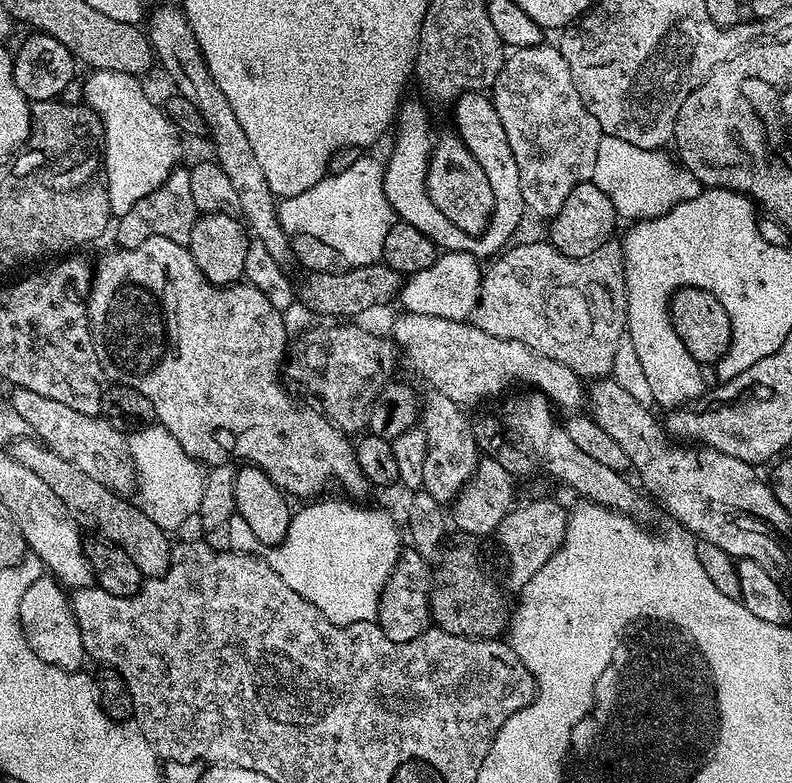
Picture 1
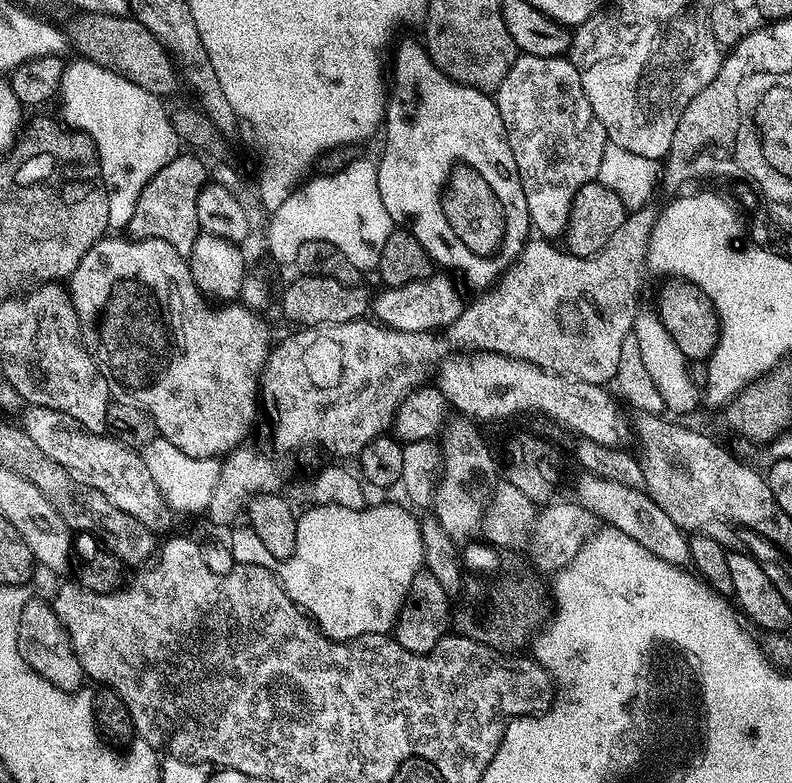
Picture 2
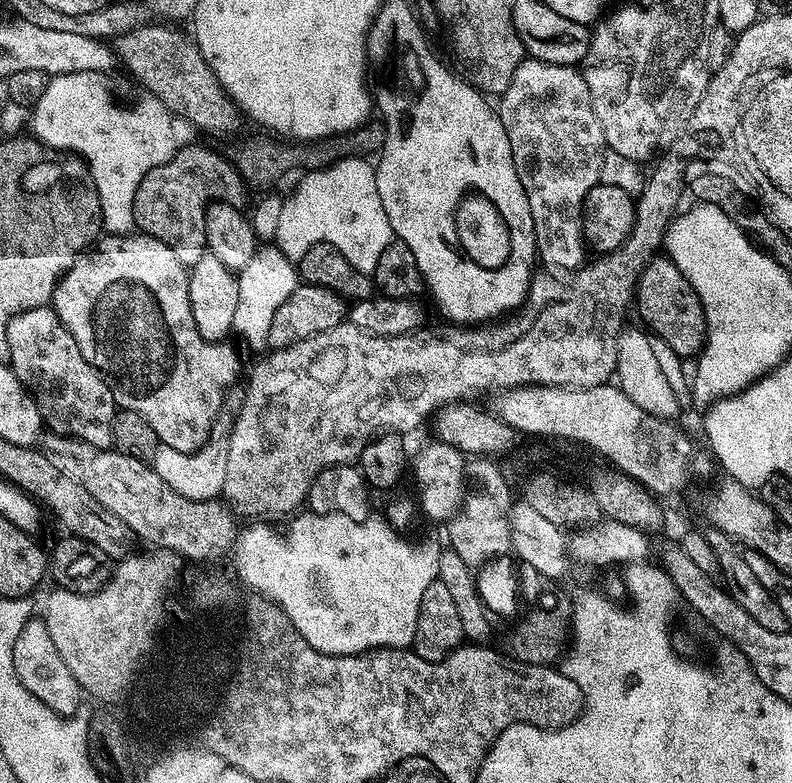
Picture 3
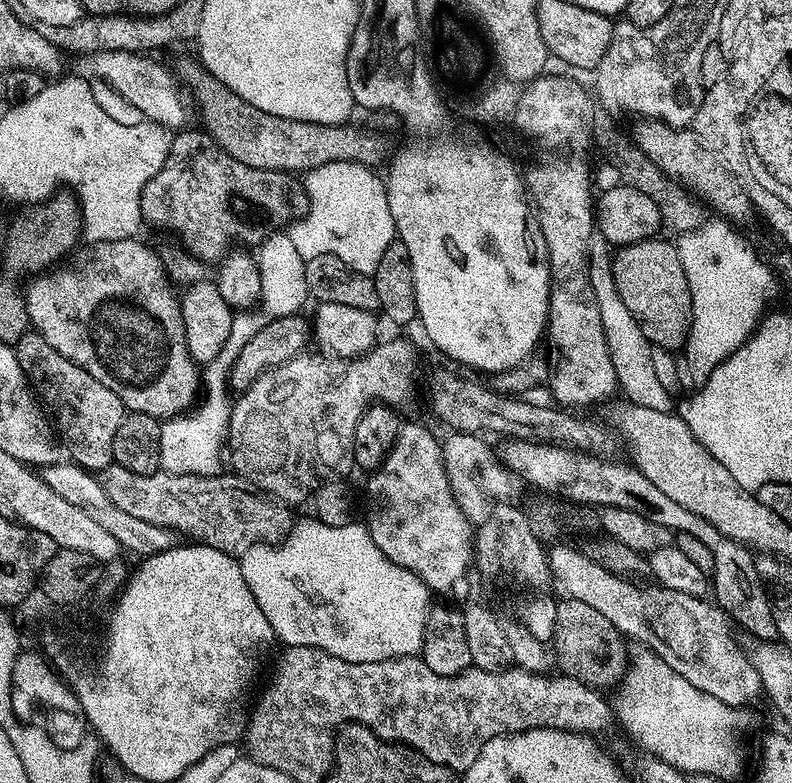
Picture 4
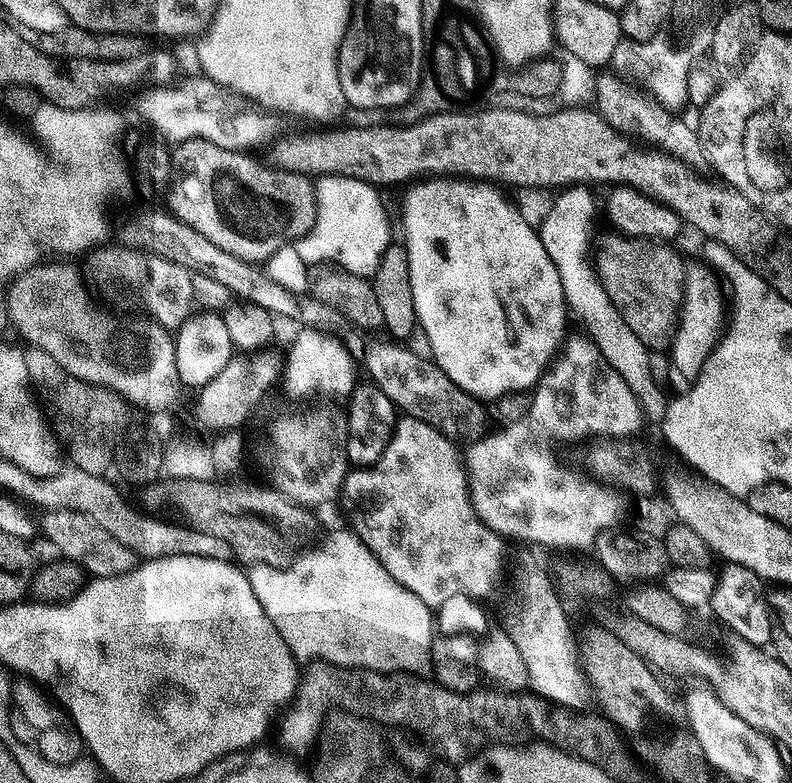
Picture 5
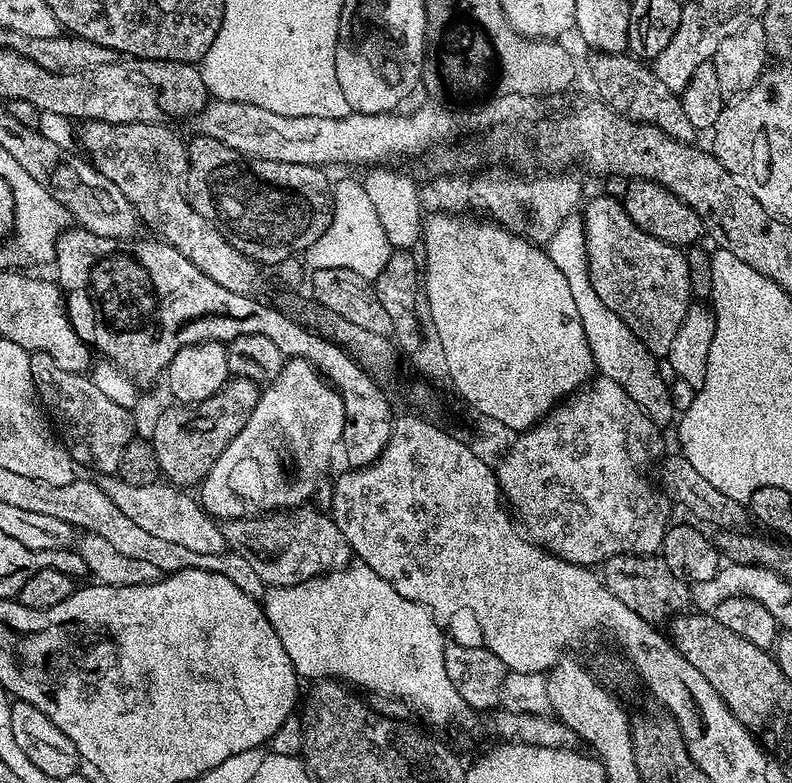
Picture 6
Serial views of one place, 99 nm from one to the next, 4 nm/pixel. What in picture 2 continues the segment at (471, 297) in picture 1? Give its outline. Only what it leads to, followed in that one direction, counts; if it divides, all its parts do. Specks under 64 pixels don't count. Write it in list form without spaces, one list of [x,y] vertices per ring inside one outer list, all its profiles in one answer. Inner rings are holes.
[[[433,274],[426,280],[410,282],[410,286],[384,288],[377,296],[375,293],[370,300],[370,312],[375,323],[399,332],[426,333],[431,333],[432,328],[444,328],[447,324],[455,325],[465,310],[466,300],[460,297],[455,286],[447,280],[449,277],[444,276]]]

